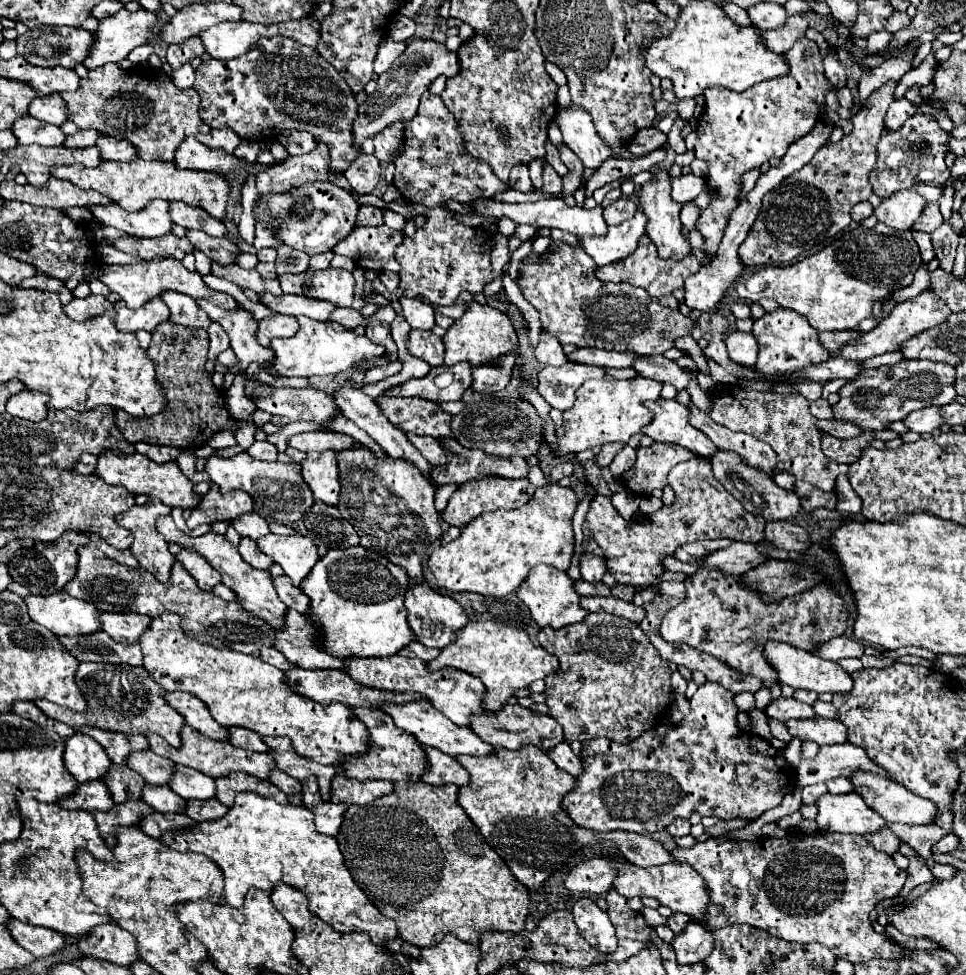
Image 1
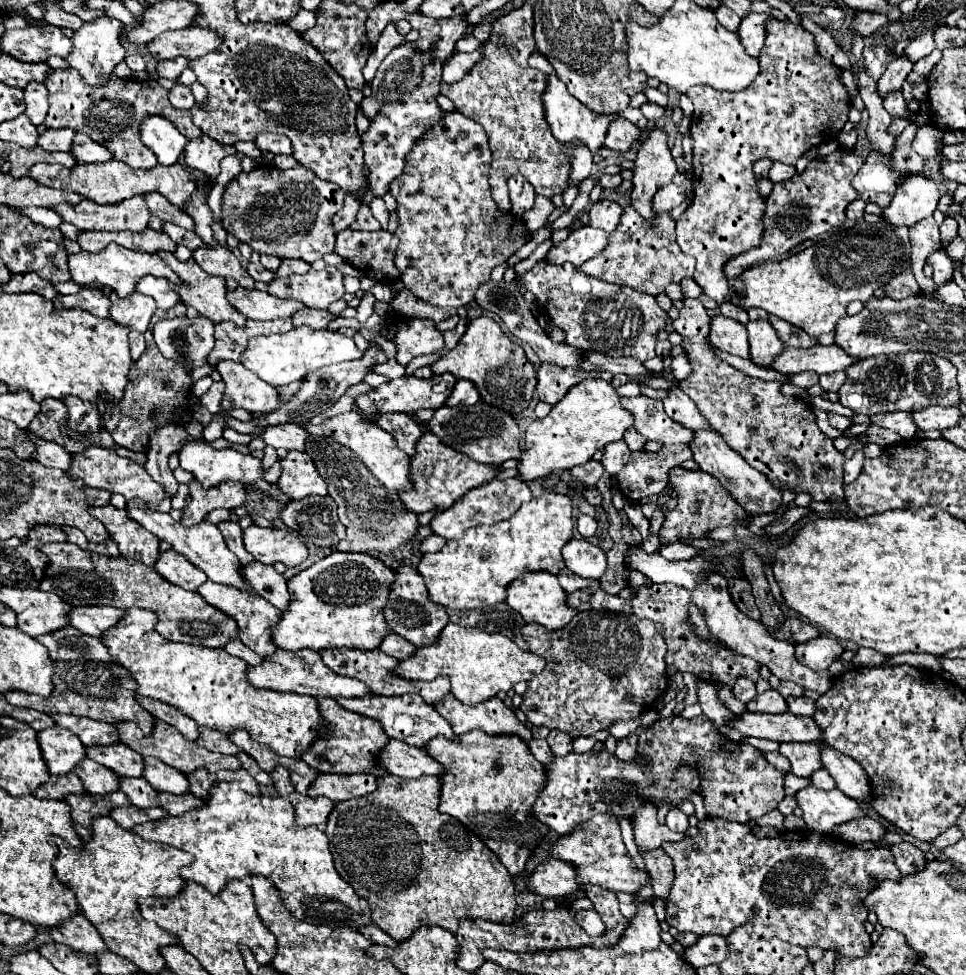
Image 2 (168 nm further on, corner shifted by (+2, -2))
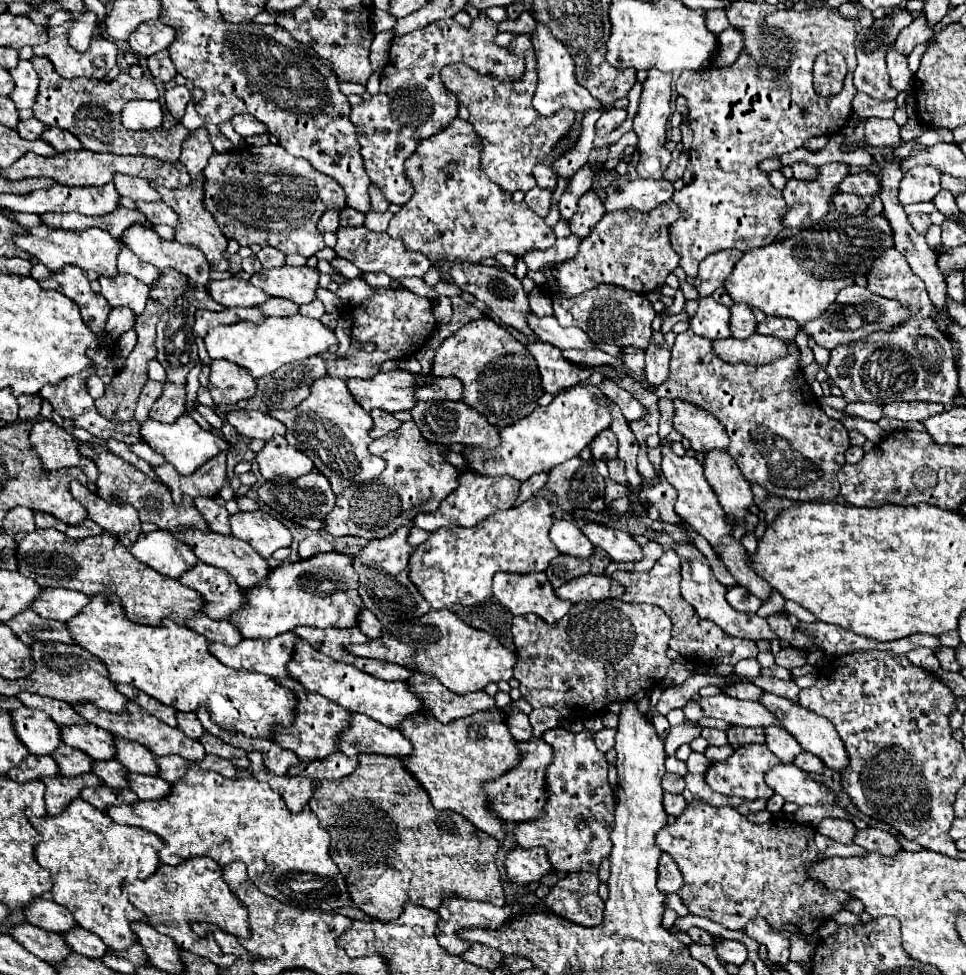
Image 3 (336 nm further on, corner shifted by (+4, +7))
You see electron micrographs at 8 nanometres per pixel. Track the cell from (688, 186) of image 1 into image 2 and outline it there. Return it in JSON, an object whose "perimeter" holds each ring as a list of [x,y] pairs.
{"perimeter":[[[668,183],[666,187],[660,187],[652,199],[652,209],[662,213],[662,211],[670,211],[676,205],[680,205],[684,201],[686,189],[684,187],[676,187],[674,183]]]}

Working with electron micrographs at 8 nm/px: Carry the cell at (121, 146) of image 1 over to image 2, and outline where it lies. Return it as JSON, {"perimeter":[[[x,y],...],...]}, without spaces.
{"perimeter":[[[76,133],[74,135],[74,143],[72,143],[70,153],[74,155],[74,159],[78,163],[80,161],[106,161],[106,159],[112,159],[112,153],[104,145],[92,141],[84,133]]]}

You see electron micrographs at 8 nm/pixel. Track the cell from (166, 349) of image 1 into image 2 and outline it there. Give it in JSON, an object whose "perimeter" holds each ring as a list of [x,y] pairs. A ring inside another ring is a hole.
{"perimeter":[[[182,303],[174,305],[172,309],[158,309],[156,315],[150,321],[150,329],[144,333],[146,337],[146,351],[142,353],[142,357],[130,367],[128,373],[128,385],[124,389],[124,397],[116,403],[108,403],[106,411],[102,415],[102,423],[104,429],[112,435],[114,443],[132,451],[146,451],[148,447],[148,433],[154,427],[160,427],[162,423],[178,423],[176,413],[180,413],[182,409],[190,409],[192,399],[188,397],[188,385],[190,385],[190,373],[184,367],[180,367],[178,363],[174,363],[172,359],[166,359],[160,355],[154,337],[152,337],[152,327],[156,321],[166,319],[166,317],[186,317],[186,307]],[[158,411],[160,417],[156,421],[150,421],[150,413]]]}

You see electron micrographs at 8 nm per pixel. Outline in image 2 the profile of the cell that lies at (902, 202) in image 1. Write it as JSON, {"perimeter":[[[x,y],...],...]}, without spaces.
{"perimeter":[[[910,175],[902,183],[892,199],[892,203],[882,211],[886,221],[892,225],[914,225],[936,211],[940,199],[938,185],[924,175]]]}

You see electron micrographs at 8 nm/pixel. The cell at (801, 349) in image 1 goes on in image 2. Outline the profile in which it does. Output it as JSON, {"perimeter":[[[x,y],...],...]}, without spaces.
{"perimeter":[[[748,321],[746,329],[750,343],[750,359],[756,365],[766,367],[766,363],[770,363],[770,359],[774,359],[774,355],[784,349],[784,345],[778,343],[778,335],[774,335],[774,329],[768,321]]]}

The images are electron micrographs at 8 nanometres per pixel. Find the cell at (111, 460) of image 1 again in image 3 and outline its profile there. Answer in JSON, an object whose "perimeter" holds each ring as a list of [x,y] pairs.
{"perimeter":[[[52,420],[36,422],[30,430],[30,442],[46,470],[60,470],[72,466],[84,470],[88,462],[92,462],[88,456],[80,454],[82,442],[76,440],[70,432],[60,430]]]}

